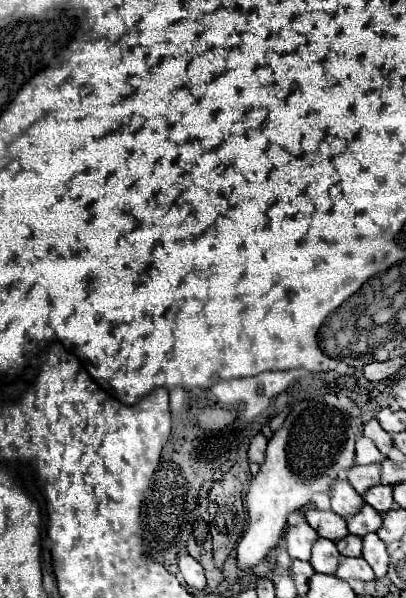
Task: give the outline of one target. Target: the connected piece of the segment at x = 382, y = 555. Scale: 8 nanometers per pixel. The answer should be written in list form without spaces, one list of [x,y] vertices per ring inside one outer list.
[[[369,533],[367,537],[363,537],[363,559],[371,565],[377,579],[387,575],[389,555],[387,555],[385,543],[377,537],[377,533]]]

